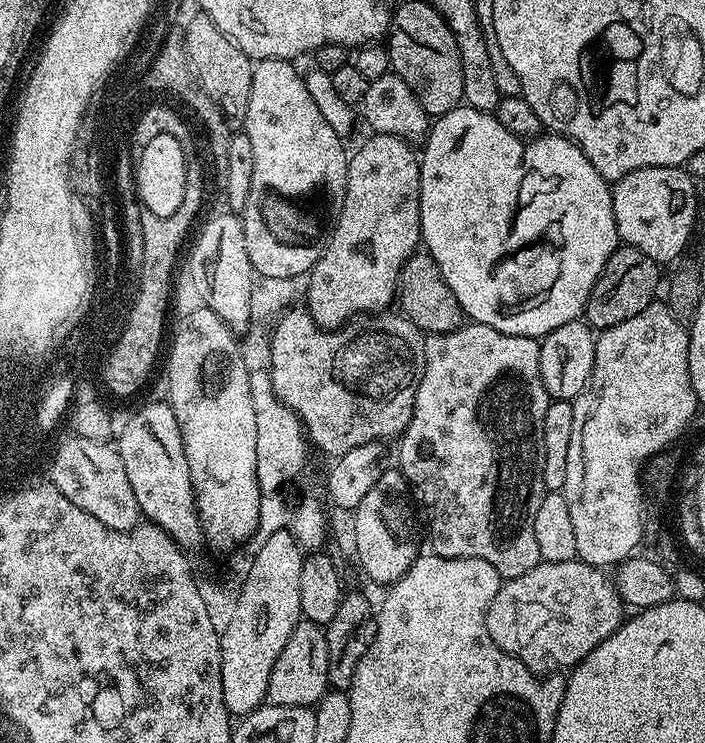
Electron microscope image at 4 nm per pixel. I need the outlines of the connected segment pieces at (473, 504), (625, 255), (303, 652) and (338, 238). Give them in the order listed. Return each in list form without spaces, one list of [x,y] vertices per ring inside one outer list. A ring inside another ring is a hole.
[[[465,322],[460,327],[446,334],[425,335],[424,338],[424,373],[418,382],[418,394],[414,398],[414,414],[404,427],[399,437],[400,473],[408,479],[408,487],[415,503],[424,507],[428,515],[428,536],[432,539],[431,551],[446,558],[482,558],[482,562],[490,562],[494,570],[504,580],[513,580],[535,564],[541,563],[538,554],[538,542],[534,539],[534,514],[538,514],[538,505],[546,491],[542,482],[542,462],[544,447],[542,446],[542,418],[546,418],[546,410],[550,403],[548,391],[540,377],[538,354],[540,340],[535,336],[515,336],[502,334],[502,330],[494,330],[485,324]]]
[[[618,246],[610,254],[594,290],[590,290],[590,298],[584,307],[583,319],[593,329],[603,330],[610,326],[618,326],[618,322],[626,322],[626,318],[634,318],[634,314],[642,314],[646,306],[650,306],[656,299],[656,287],[661,287],[661,265],[654,262],[654,258],[646,258],[642,250]]]
[[[301,619],[294,626],[294,634],[290,634],[290,642],[278,654],[278,662],[274,662],[274,670],[270,670],[267,703],[278,706],[298,706],[312,708],[320,703],[330,690],[328,682],[328,667],[330,654],[326,642],[326,631],[321,625]]]
[[[381,132],[369,135],[369,140],[361,146],[355,153],[354,151],[348,158],[348,177],[346,178],[346,194],[344,195],[344,205],[340,211],[340,217],[337,218],[336,224],[332,227],[332,237],[328,239],[326,250],[322,254],[322,258],[318,258],[318,262],[312,267],[308,280],[308,301],[306,307],[308,313],[314,318],[314,322],[320,328],[334,329],[340,328],[347,324],[349,320],[359,317],[361,314],[375,314],[383,312],[389,307],[388,304],[397,299],[398,285],[400,282],[400,271],[402,266],[412,257],[413,252],[417,251],[420,239],[420,156],[418,155],[409,141],[391,136],[390,134],[382,134]]]

